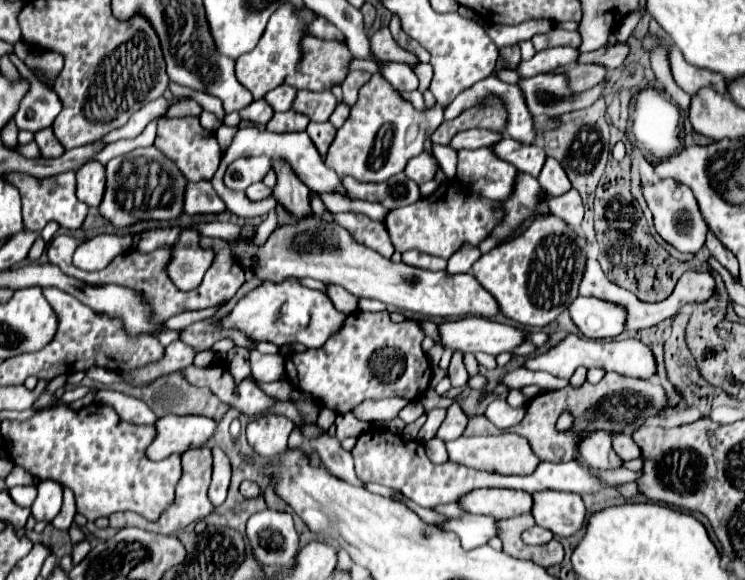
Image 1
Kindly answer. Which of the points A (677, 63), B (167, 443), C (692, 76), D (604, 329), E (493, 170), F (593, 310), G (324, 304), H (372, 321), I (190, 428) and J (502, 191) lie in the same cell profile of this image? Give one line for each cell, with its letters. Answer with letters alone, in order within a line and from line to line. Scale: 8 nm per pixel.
A C
B I
D F
E J
G
H

